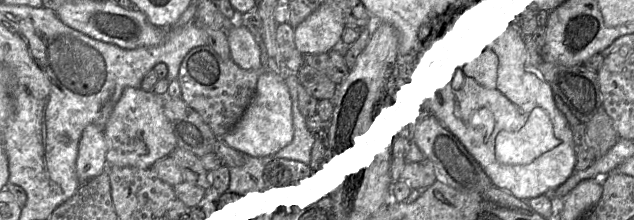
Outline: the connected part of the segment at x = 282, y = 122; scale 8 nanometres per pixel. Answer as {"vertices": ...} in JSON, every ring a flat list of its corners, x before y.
{"vertices":[[261,71,255,96,235,127,222,139,229,147,255,158,274,156,294,138,292,98,286,80,269,71]]}

